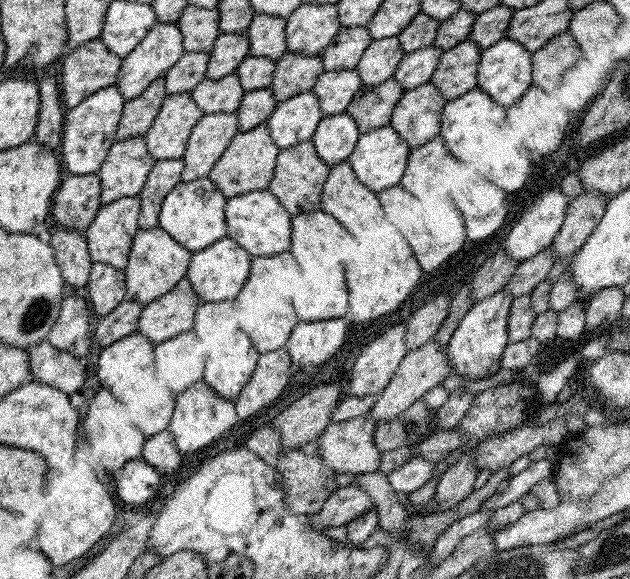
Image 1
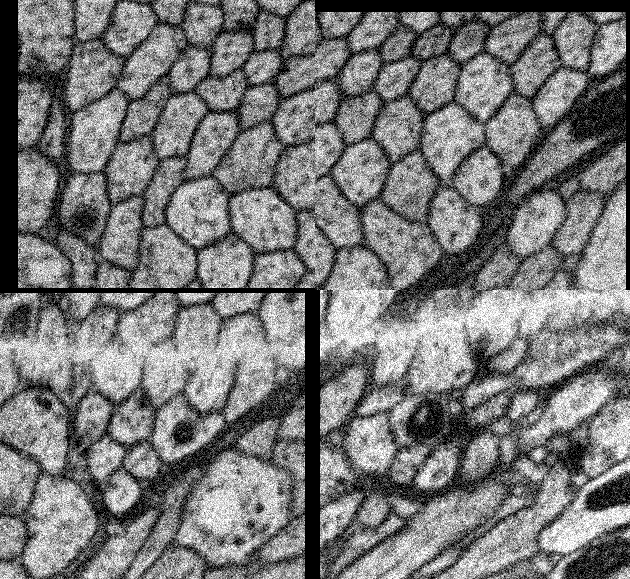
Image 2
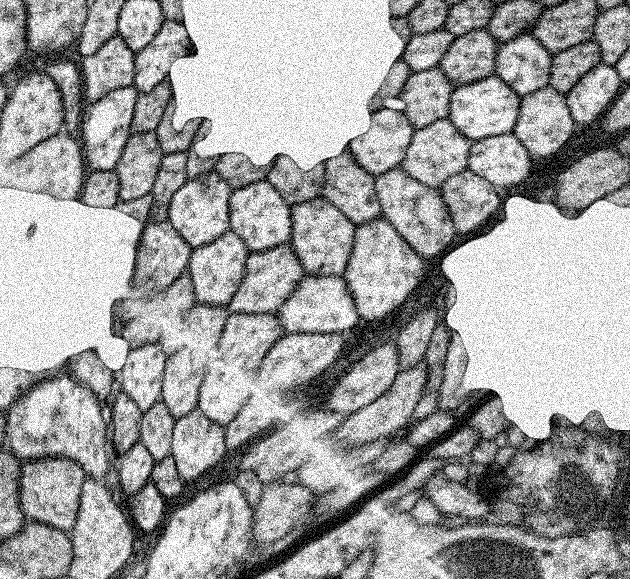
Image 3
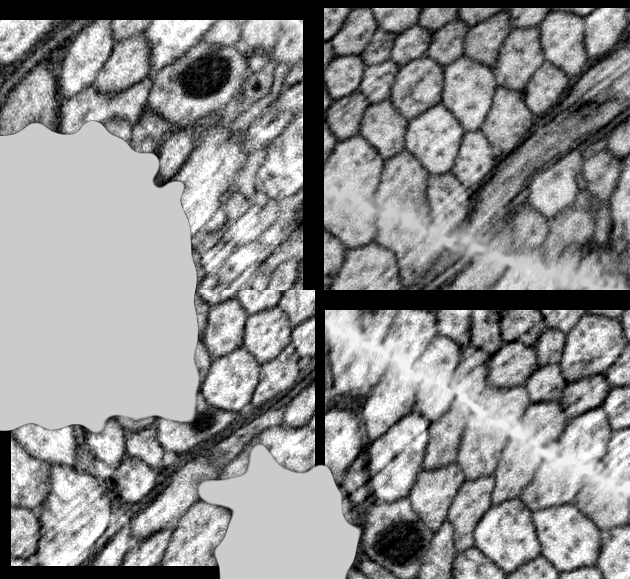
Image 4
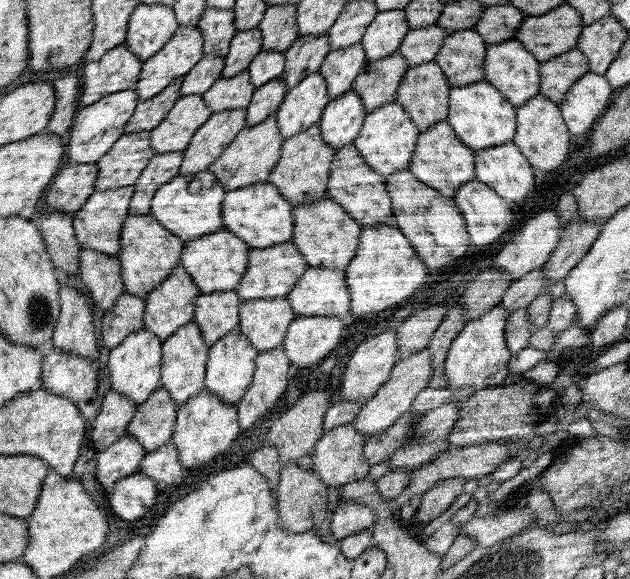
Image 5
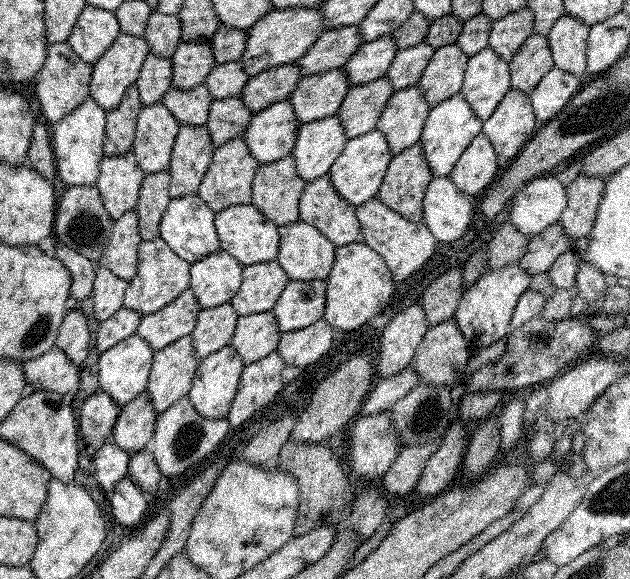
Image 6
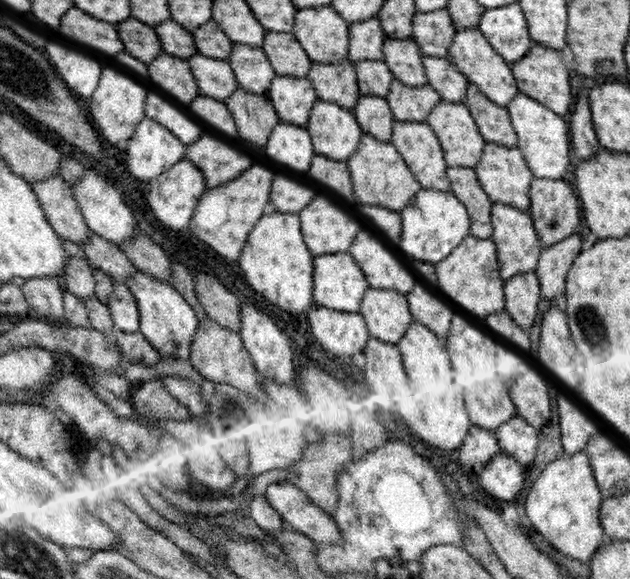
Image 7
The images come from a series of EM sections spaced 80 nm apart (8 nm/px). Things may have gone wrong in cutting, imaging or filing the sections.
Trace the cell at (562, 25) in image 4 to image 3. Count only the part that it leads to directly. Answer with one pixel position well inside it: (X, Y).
(616, 31)

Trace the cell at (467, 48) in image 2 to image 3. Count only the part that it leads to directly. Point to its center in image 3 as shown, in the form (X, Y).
(512, 19)

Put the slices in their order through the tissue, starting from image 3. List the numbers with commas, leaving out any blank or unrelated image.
3, 5, 1, 7, 2, 6, 4

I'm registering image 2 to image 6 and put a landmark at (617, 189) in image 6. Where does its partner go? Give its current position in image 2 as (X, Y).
(620, 199)

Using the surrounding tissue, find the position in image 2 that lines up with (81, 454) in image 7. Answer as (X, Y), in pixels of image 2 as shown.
(571, 459)

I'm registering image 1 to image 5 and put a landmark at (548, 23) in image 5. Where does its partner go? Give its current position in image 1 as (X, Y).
(548, 10)

